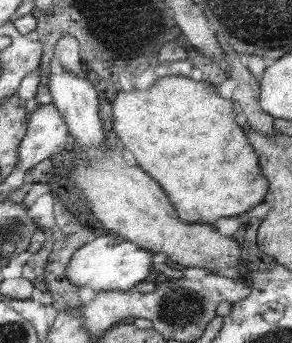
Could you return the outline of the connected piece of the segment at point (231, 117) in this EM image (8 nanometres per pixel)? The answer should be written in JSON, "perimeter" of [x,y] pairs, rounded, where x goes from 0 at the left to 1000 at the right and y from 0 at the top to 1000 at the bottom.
{"perimeter":[[[610,219],[555,224],[503,265],[411,271],[387,306],[387,379],[428,434],[466,452],[486,493],[568,551],[623,644],[733,656],[753,636],[829,627],[908,586],[921,528],[897,504],[897,481],[849,394],[836,394],[832,344],[808,300],[753,283],[729,245]]]}

